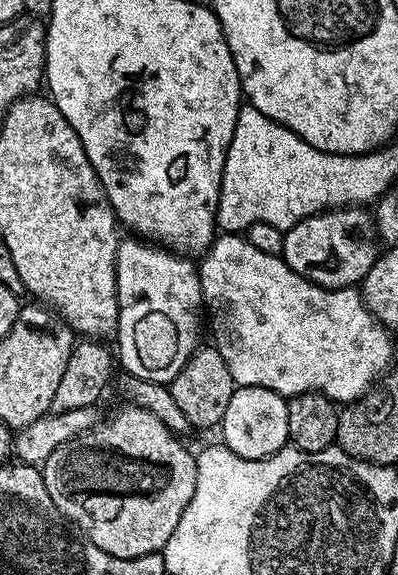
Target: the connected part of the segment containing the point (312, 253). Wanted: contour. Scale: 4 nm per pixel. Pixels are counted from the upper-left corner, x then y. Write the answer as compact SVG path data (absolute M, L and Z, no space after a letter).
M347 206L318 212L285 229L281 257L308 282L322 288L353 288L361 285L379 255L380 241L373 215L365 207Z

